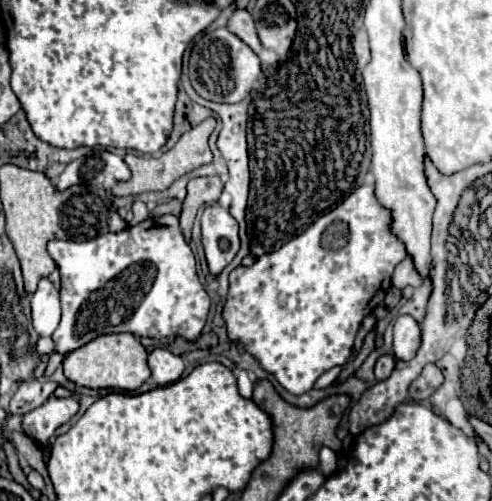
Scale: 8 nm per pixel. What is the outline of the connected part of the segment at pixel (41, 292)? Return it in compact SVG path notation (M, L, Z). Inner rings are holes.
M40 279L32 297L32 325L38 335L52 335L60 323L60 299L58 289L50 279Z

